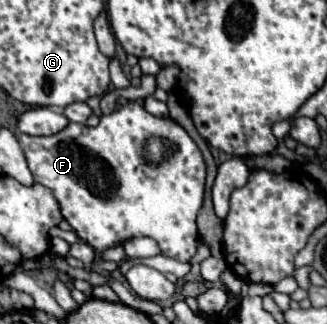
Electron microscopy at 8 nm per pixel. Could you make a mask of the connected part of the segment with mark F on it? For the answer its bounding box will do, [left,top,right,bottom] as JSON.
[18,102,206,262]

